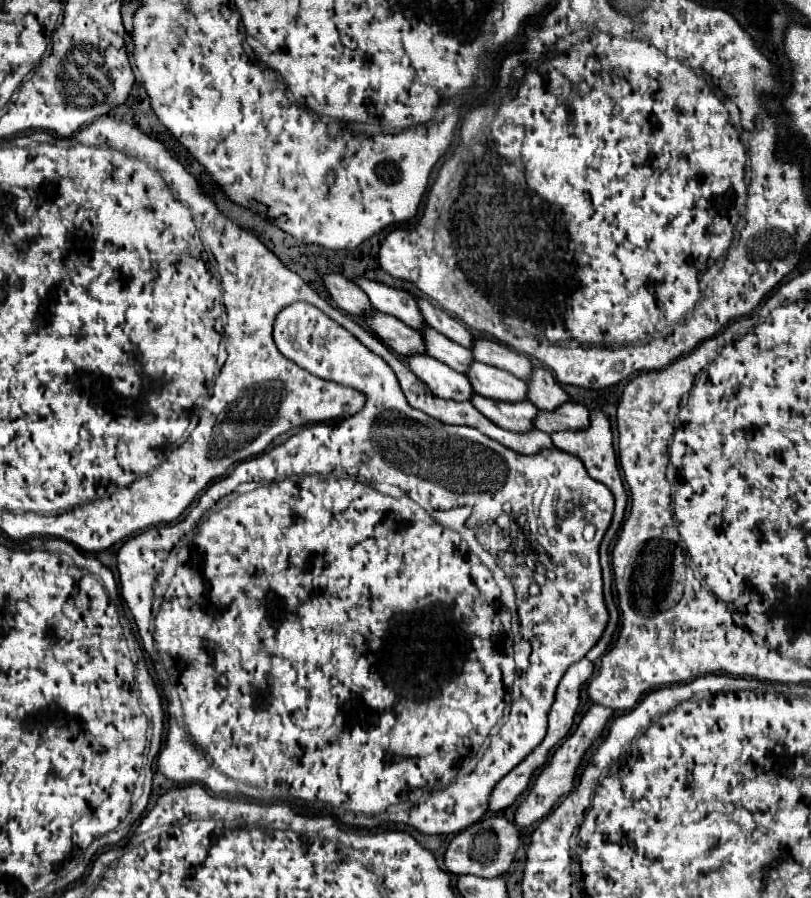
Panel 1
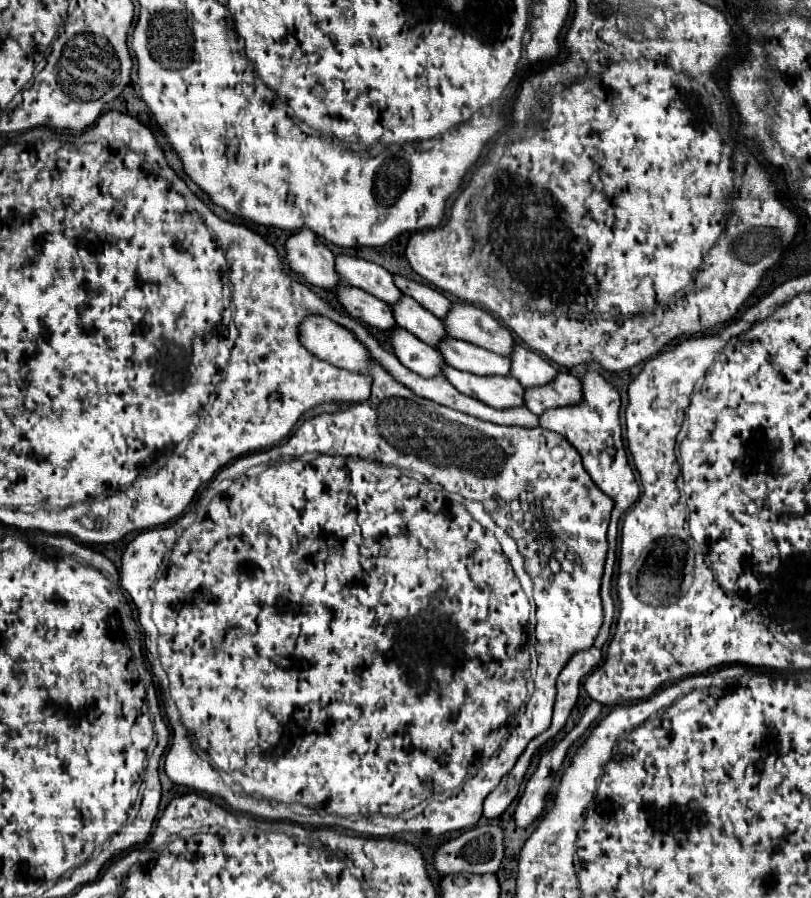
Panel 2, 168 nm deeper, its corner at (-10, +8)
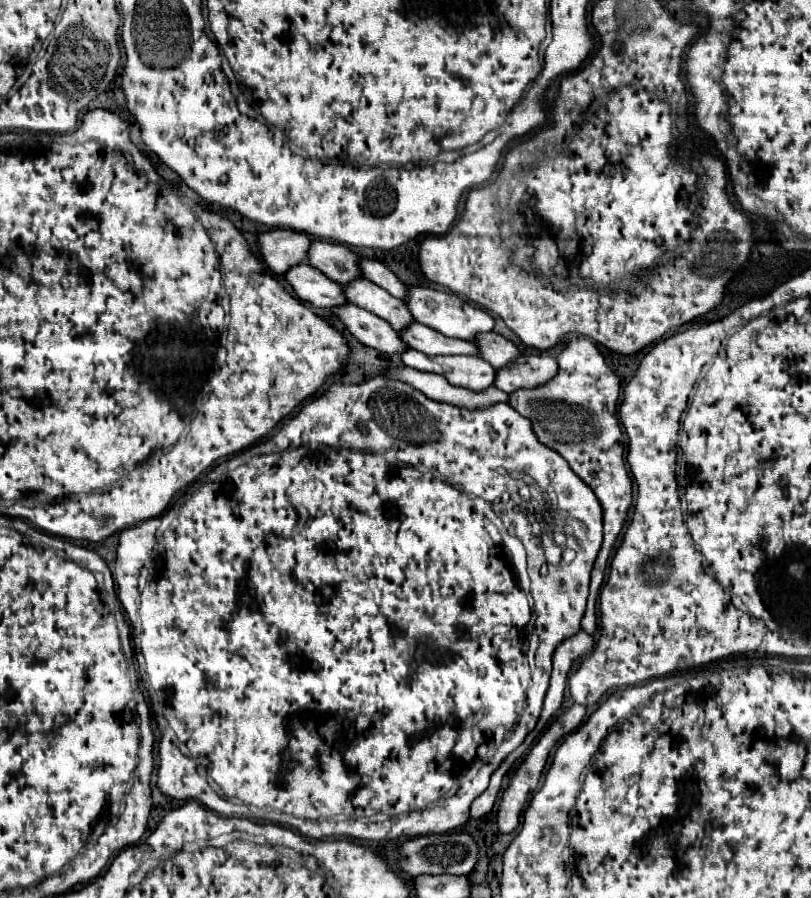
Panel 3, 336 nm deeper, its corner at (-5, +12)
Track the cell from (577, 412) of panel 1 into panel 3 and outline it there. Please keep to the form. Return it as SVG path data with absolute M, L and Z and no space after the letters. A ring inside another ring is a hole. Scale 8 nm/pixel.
M524 354L506 368L496 370L494 386L502 392L514 392L518 388L536 388L554 376L556 362L548 354Z

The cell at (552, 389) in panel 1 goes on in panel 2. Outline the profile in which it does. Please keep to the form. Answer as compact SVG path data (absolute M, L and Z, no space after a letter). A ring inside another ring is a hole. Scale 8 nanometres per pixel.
M515 346L515 352L511 354L511 364L511 376L515 376L525 388L549 384L555 380L557 374L553 364L549 364L537 352L523 346Z

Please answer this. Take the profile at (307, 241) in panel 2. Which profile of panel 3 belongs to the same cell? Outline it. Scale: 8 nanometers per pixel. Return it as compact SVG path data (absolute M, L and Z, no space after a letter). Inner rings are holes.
M276 228L258 236L258 252L276 274L304 262L306 244L310 244L310 238L290 228Z

